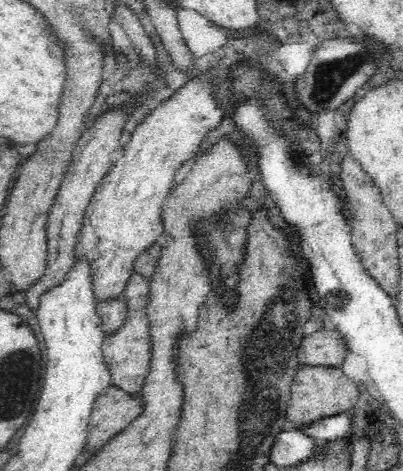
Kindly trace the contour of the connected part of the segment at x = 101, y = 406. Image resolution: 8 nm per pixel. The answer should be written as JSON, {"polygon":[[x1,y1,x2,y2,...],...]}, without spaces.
{"polygon":[[115,387,105,388,96,398,85,450,95,454,113,437,125,431,141,414,141,397,125,395]]}

